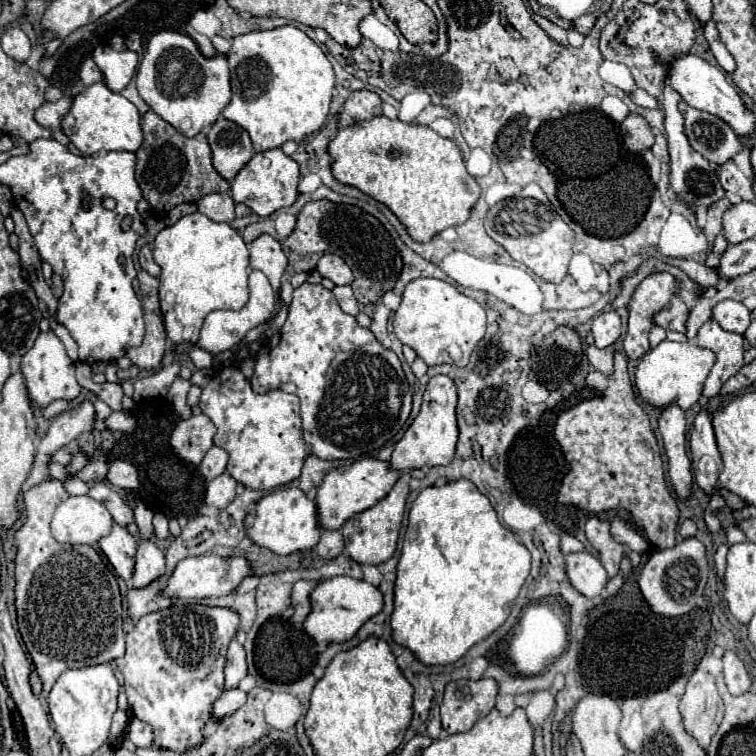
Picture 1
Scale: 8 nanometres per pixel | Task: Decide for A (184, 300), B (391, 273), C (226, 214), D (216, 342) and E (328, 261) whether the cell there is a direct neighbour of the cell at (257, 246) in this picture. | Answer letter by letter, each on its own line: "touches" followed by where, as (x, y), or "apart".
A: touches (249, 257)
B: touches (285, 256)
C: apart
D: touches (266, 277)
E: apart

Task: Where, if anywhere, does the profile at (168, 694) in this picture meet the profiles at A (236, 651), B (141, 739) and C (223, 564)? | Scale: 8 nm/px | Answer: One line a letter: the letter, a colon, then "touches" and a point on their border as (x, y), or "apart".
A: touches (223, 663)
B: touches (147, 724)
C: touches (195, 600)

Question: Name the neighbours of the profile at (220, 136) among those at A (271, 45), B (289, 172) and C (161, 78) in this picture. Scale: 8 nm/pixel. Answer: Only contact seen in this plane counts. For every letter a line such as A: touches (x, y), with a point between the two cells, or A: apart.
A: touches (243, 128)
B: touches (243, 166)
C: touches (213, 123)

